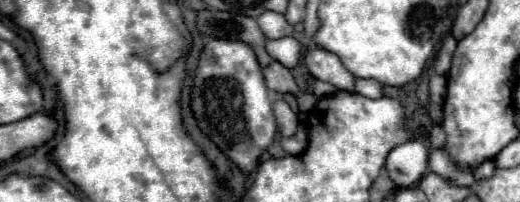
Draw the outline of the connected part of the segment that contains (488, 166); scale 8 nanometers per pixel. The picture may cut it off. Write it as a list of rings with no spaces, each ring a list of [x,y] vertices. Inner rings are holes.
[[[493,160],[483,162],[483,164],[481,164],[481,166],[475,170],[475,178],[477,178],[477,182],[491,178],[491,176],[495,174],[495,170],[497,170],[497,166],[495,166],[495,162],[493,162]]]

